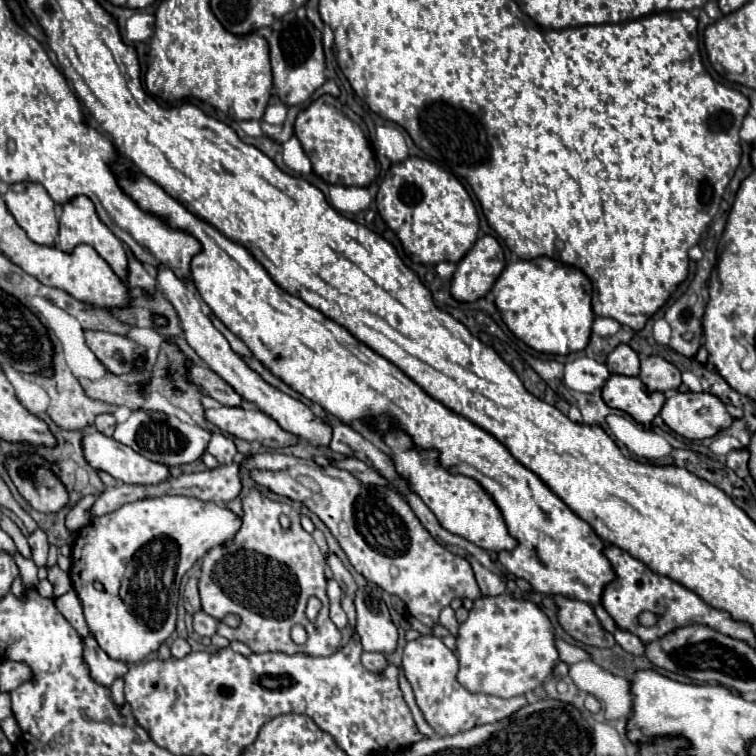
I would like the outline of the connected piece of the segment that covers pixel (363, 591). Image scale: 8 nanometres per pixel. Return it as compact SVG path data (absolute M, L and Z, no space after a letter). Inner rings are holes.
M367 583L365 587L357 589L355 609L357 609L357 631L363 649L377 651L383 655L395 653L399 631L391 621L389 609L381 597L379 587L375 589L375 585Z

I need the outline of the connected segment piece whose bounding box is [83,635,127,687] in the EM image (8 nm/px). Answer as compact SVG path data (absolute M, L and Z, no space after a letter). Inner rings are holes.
M91 635L83 639L83 661L89 669L91 679L95 679L95 683L99 683L101 687L111 687L115 679L119 679L127 673L127 665L123 661L111 659L95 643L95 637L91 637Z

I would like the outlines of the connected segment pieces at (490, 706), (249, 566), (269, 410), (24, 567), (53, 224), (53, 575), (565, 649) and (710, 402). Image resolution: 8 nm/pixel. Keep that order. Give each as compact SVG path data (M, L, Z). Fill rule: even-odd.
M421 635L419 639L409 641L405 645L403 671L415 693L415 701L425 721L433 727L435 735L439 737L457 735L461 731L473 729L475 725L501 721L519 711L519 707L527 705L525 695L517 695L515 699L499 699L495 695L471 695L471 691L459 687L459 681L455 679L455 671L459 671L459 659L455 659L455 653L435 635Z
M251 491L243 499L243 527L235 535L235 541L211 549L203 557L199 593L201 607L207 615L217 619L217 633L229 641L243 641L253 653L283 651L283 653L307 653L307 655L333 655L341 643L341 631L329 619L329 597L325 565L313 537L303 531L299 513L281 501L271 501L259 491ZM285 513L291 519L291 529L283 531L279 515ZM309 595L317 595L323 607L315 621L305 617L305 603ZM225 615L239 615L239 627L223 623ZM295 623L307 629L307 643L297 645L291 641L289 631Z
M159 267L157 271L157 281L161 285L161 289L165 291L167 299L171 301L171 305L175 307L175 311L179 313L181 321L183 321L183 331L185 331L185 339L187 343L195 349L195 353L215 371L219 373L247 403L253 403L257 405L261 411L265 411L269 417L273 417L285 431L291 431L295 435L299 435L303 441L309 441L317 447L327 447L329 441L331 441L331 427L327 423L323 423L323 419L319 419L317 415L313 415L313 411L303 405L301 401L273 389L271 385L267 385L255 371L251 371L245 361L235 353L231 351L227 339L221 335L221 331L215 329L215 325L211 323L211 319L201 311L201 305L199 305L199 299L197 299L197 291L193 287L193 283L187 283L187 281L181 281L173 275L171 269L167 267Z
M19 551L15 553L15 563L19 567L19 575L21 575L21 581L23 581L23 587L25 589L35 589L35 585L39 583L37 579L37 565L33 563L31 557L23 557Z
M15 183L3 195L15 223L27 233L33 243L55 247L59 221L55 203L49 193L37 183Z
M53 565L53 567L49 567L47 571L49 571L49 577L47 577L47 579L51 581L51 585L53 585L53 589L55 589L55 597L59 597L59 595L63 595L63 593L67 593L67 591L71 589L69 575L67 575L65 571L61 571L59 565Z
M555 639L555 647L559 651L559 661L563 661L567 665L583 661L583 659L589 659L589 655L581 647L573 647L573 645L565 643L563 639Z
M677 393L667 399L661 417L677 435L687 439L713 437L733 423L725 403L711 393Z

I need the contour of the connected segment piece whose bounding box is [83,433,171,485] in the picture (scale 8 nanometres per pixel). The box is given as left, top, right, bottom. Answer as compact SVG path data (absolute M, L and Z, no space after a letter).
M101 433L85 435L83 451L91 467L107 471L113 479L129 485L159 485L171 477L167 465L149 461L127 445Z

